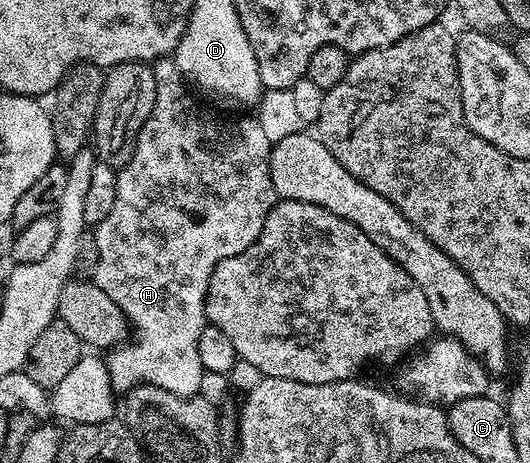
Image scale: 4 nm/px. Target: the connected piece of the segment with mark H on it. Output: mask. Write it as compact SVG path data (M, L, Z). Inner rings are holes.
M173 57L159 58L153 63L154 75L156 76L156 104L152 104L152 112L149 120L140 128L140 136L136 140L136 152L132 160L128 160L126 166L118 170L118 183L116 184L116 204L112 204L112 212L104 216L100 225L93 227L92 233L96 240L96 252L98 263L93 281L126 314L131 327L138 334L138 342L127 341L125 344L111 349L110 358L105 359L106 367L112 380L112 388L119 395L125 396L136 386L155 386L164 388L164 392L172 392L181 398L192 398L199 393L201 378L203 376L202 365L200 364L200 332L207 326L206 321L206 293L208 284L212 280L212 272L220 260L228 260L228 256L236 256L244 252L260 236L260 228L264 228L264 220L268 212L273 208L274 203L279 201L279 196L272 188L272 176L270 175L270 147L272 143L268 136L264 136L264 128L260 128L257 117L234 118L229 122L226 118L217 118L206 110L198 107L198 102L193 98L191 87L185 78L182 77L180 68L175 64Z

